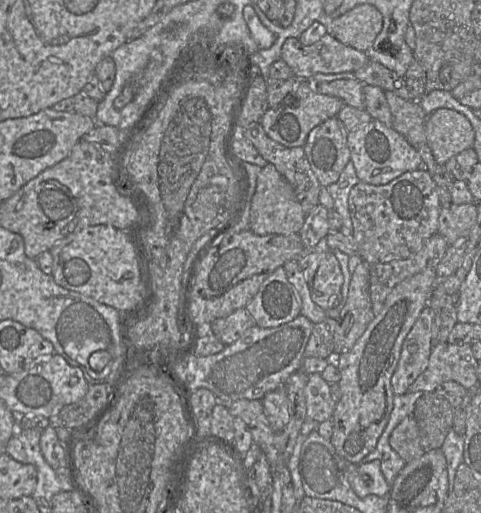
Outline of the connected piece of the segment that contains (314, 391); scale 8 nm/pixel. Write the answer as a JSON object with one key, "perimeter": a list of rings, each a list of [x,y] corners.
{"perimeter":[[[314,373],[308,376],[305,387],[307,417],[317,423],[332,418],[336,402],[332,399],[330,384],[321,374]]]}

